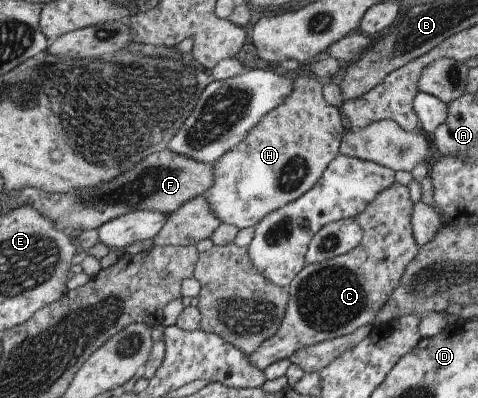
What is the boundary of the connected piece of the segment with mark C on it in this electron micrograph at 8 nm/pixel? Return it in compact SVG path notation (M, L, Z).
M394 183L390 188L382 190L374 202L366 206L362 214L356 215L356 222L362 227L362 242L350 252L344 253L336 258L326 260L316 264L305 264L304 268L296 274L288 286L289 300L286 307L284 320L278 328L278 332L262 342L256 352L249 354L250 362L264 370L274 362L282 359L292 358L302 348L320 344L339 336L349 335L356 332L359 328L366 325L372 325L380 308L388 302L392 296L394 288L400 284L408 264L416 258L419 246L412 234L412 213L414 205L410 198L410 191L407 186L400 183Z

